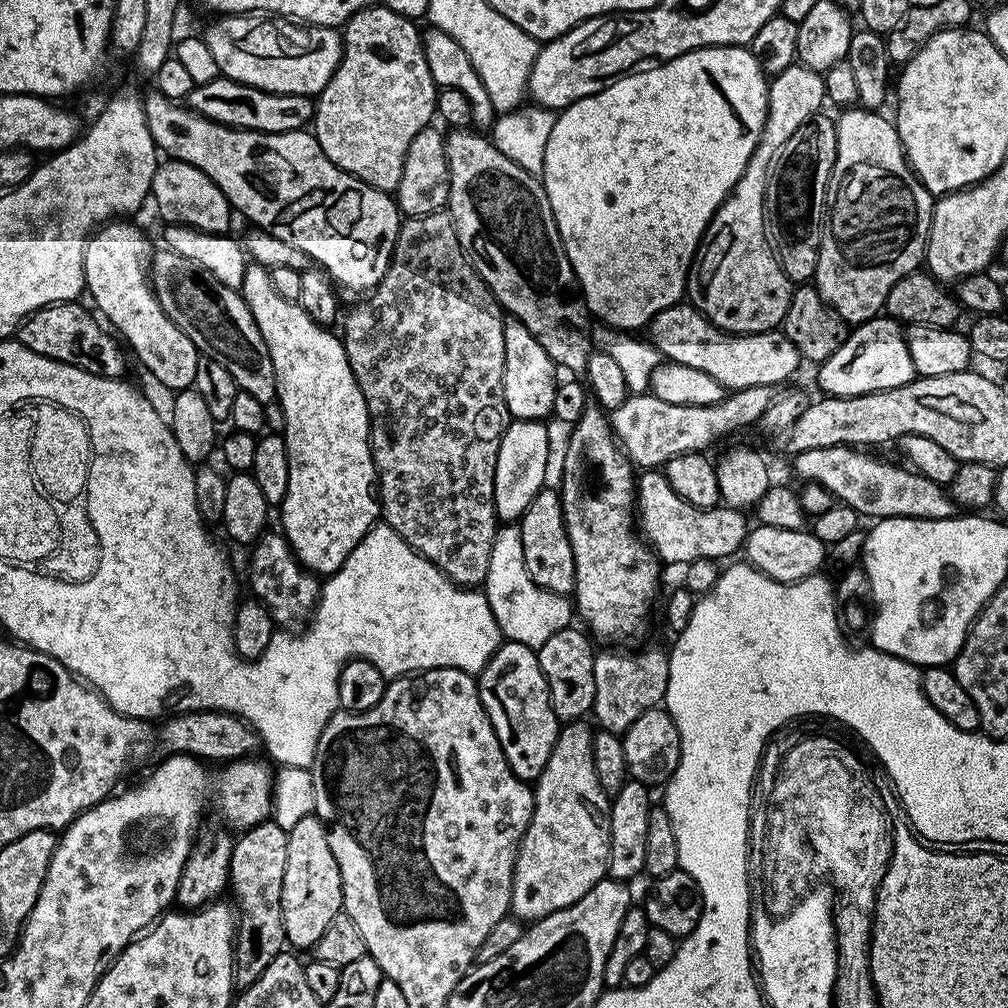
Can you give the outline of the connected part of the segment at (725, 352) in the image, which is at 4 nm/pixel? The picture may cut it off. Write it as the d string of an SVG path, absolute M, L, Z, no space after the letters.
M688 302L671 304L666 310L653 316L646 325L647 332L647 342L661 352L665 361L682 366L694 366L694 370L703 370L706 374L710 374L710 378L714 378L714 382L718 382L723 388L733 392L750 386L779 386L783 380L790 379L795 374L796 367L802 364L800 352L794 346L794 342L790 342L790 338L784 336L783 331L746 332L743 334L724 332L709 322L699 310L693 308Z

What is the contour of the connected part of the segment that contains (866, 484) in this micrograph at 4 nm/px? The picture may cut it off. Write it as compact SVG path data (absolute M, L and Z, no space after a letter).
M852 446L806 450L795 453L796 472L809 484L820 484L841 504L849 504L861 517L909 516L915 520L951 520L957 515L958 504L949 489L907 467L887 464L867 456L867 451Z

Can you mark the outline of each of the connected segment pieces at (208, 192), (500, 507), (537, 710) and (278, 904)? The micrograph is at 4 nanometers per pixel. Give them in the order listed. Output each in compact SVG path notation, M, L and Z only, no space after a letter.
M171 158L157 163L152 179L151 199L156 199L156 208L168 224L185 224L197 228L200 232L227 233L232 224L234 209L227 198L218 190L218 186L202 170L190 166L181 160Z
M512 420L498 446L498 462L494 470L494 506L500 522L516 522L534 502L548 476L548 427L539 420Z
M513 640L501 643L488 665L479 672L478 683L482 706L490 718L490 726L494 726L510 770L522 781L535 782L554 750L556 735L562 727L552 709L537 649Z
M269 818L253 828L243 829L235 837L230 858L230 896L236 899L234 903L238 919L234 924L234 984L237 989L249 988L254 981L270 966L270 962L280 952L285 951L284 927L282 926L282 874L286 874L286 842L288 834L285 825L275 824L275 819Z

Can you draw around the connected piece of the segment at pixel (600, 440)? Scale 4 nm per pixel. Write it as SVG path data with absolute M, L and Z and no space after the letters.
M589 406L582 418L571 425L568 445L564 448L564 473L560 476L558 491L564 515L566 534L574 550L576 587L574 589L574 612L588 623L587 631L597 641L605 640L608 646L632 646L648 632L652 620L652 607L660 592L661 561L638 531L638 505L636 489L638 476L631 460L625 456L612 434L612 425L605 409Z

